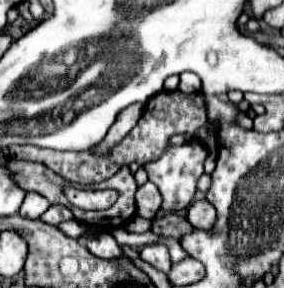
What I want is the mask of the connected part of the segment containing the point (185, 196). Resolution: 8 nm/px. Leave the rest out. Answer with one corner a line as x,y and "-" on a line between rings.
190,139
184,145
172,145
160,159
160,167
144,167
148,173
148,179
158,187
162,195
160,209
164,213
178,213
188,207
188,203
194,201
196,193
196,181
204,173
204,161
208,157
208,149
200,139

